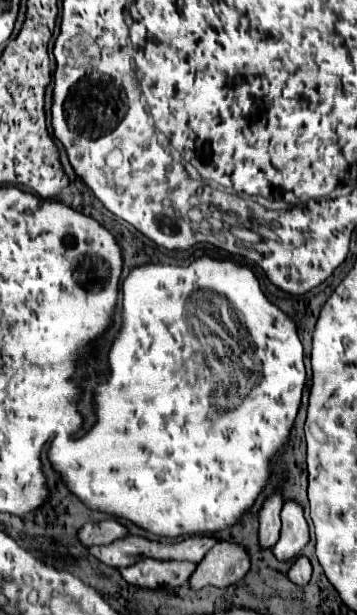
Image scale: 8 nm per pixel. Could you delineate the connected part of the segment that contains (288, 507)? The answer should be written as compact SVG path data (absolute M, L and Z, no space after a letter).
M287 500L283 504L281 522L283 522L281 538L273 546L271 552L277 560L283 562L283 560L297 558L301 554L301 550L309 542L309 526L307 526L307 520L303 516L303 508L293 500Z

